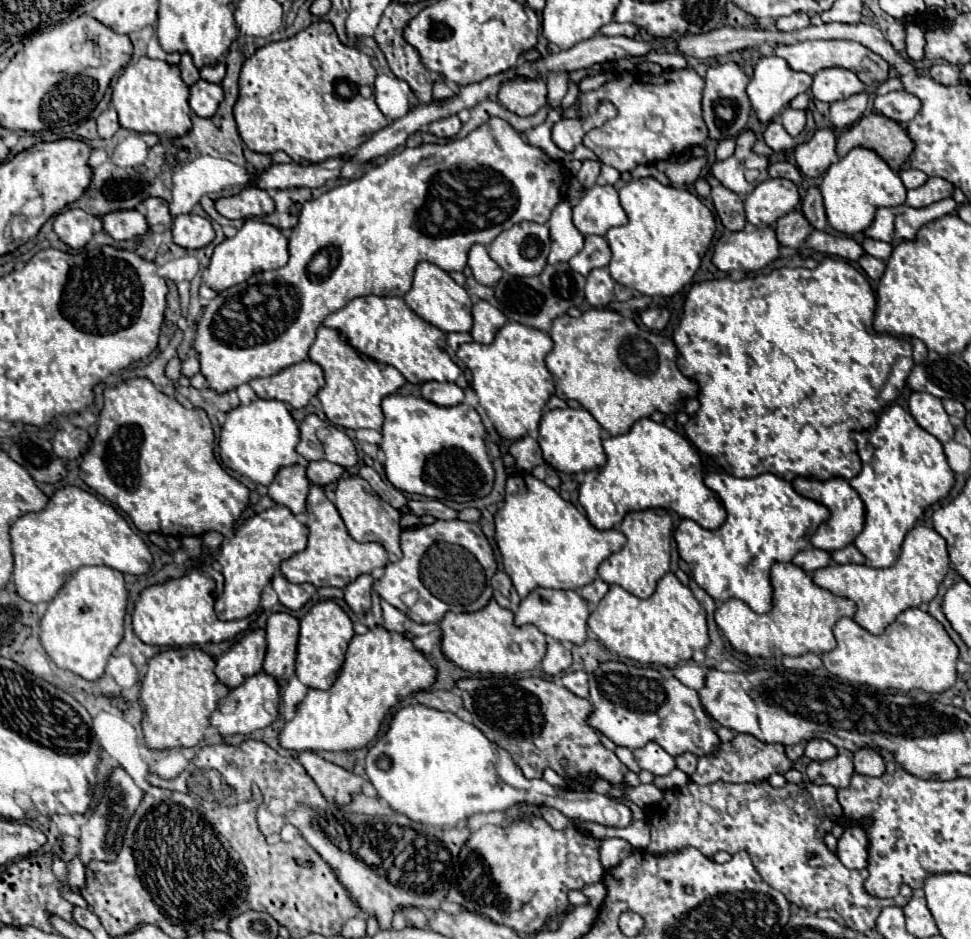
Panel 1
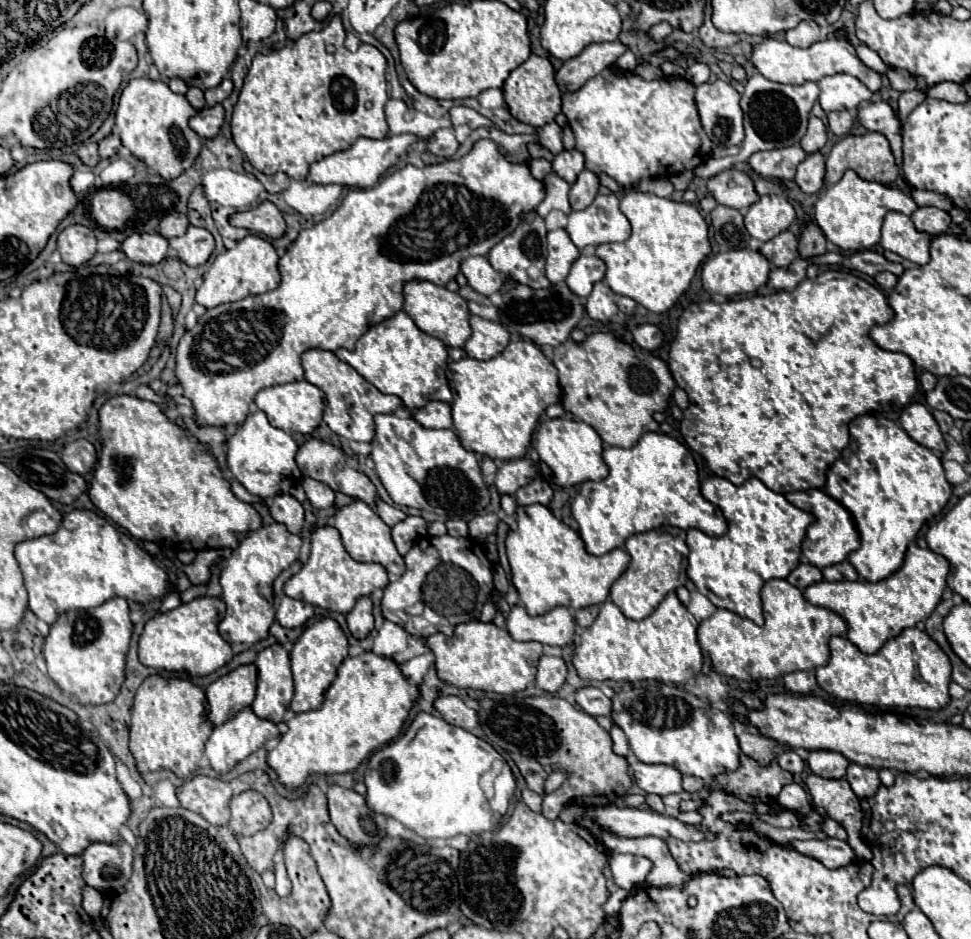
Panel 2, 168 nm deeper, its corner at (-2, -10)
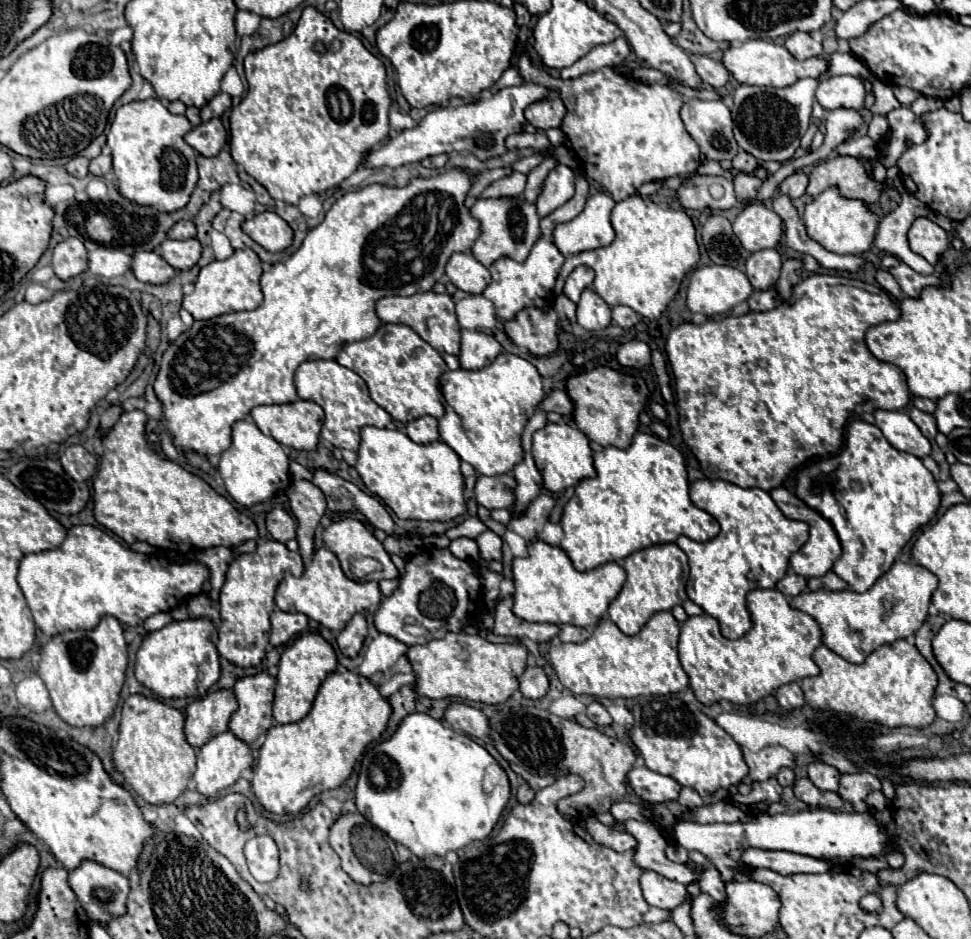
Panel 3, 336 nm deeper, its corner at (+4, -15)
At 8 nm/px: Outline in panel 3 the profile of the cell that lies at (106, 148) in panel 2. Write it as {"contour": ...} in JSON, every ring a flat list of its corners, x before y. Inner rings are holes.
{"contour":[[98,155,96,159,90,161,90,173,96,177,108,175,110,169,112,169,112,157,110,155]]}

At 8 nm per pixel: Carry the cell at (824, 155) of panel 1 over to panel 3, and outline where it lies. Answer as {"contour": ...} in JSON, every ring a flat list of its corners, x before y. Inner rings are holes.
{"contour":[[798,171,798,173,790,175,790,177,786,177,786,179,778,185,780,193,788,195,790,199,802,197,802,195,806,193,806,187,808,187,808,177,806,177,802,171]]}

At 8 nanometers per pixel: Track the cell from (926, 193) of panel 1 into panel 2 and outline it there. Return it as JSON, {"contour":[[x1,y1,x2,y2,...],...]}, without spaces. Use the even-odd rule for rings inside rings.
{"contour":[[920,206,914,214,912,214,912,222,918,230,928,232,930,236,938,236,944,234,950,226,950,214,940,210,940,208,932,208,932,206]]}

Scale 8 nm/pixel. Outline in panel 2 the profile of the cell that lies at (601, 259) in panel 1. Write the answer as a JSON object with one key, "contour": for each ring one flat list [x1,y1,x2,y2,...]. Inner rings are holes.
{"contour":[[580,256,570,268,566,284,574,294,586,298,592,292,592,286,602,280,604,274,606,264,598,256]]}

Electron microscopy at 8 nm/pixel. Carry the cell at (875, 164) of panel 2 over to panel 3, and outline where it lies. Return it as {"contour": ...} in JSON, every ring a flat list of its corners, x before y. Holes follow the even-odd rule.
{"contour":[[830,157,812,169,806,193,816,197,828,187,836,187,846,199,860,199,868,205,882,195,882,187,866,175,864,165,856,157]]}

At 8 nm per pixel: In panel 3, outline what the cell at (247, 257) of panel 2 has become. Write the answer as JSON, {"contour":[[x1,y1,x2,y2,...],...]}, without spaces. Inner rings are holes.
{"contour":[[252,249,234,251,232,257,224,261,212,261,210,265,202,267,196,279,194,293,184,297,182,307,194,319,214,319,224,313,232,311,252,311,262,303,260,291,260,275,262,275,262,261]]}

